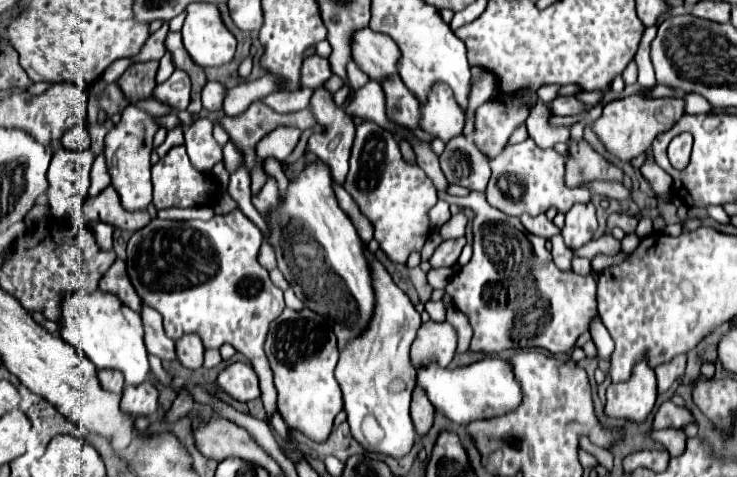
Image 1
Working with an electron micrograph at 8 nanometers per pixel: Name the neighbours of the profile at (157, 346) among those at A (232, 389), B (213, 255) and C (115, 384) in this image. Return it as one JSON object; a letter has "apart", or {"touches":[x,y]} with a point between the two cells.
{"A":"apart","B":{"touches":[162,321]},"C":"apart"}

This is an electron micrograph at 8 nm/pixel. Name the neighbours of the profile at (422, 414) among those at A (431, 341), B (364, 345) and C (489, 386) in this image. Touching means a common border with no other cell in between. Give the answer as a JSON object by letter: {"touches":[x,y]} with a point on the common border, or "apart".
{"A":"apart","B":{"touches":[411,416]},"C":{"touches":[426,396]}}

